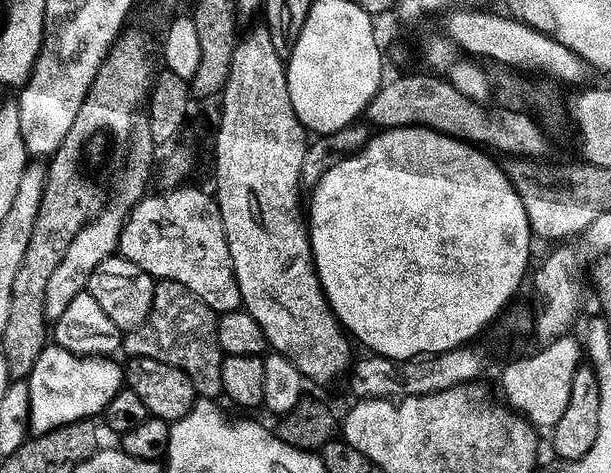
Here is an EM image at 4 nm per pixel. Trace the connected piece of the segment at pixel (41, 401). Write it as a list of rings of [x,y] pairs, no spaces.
[[[56,344],[48,345],[27,377],[27,422],[30,431],[34,435],[43,435],[66,424],[100,417],[126,383],[124,367],[115,362],[108,357],[81,357]]]

